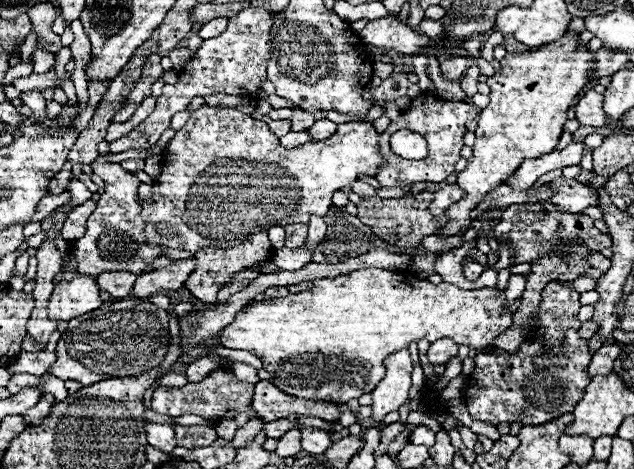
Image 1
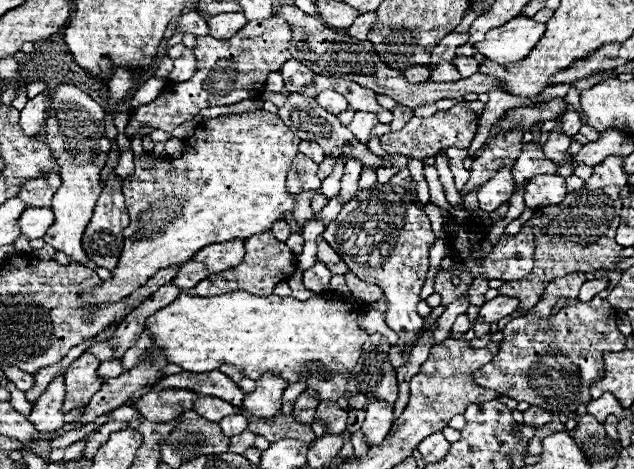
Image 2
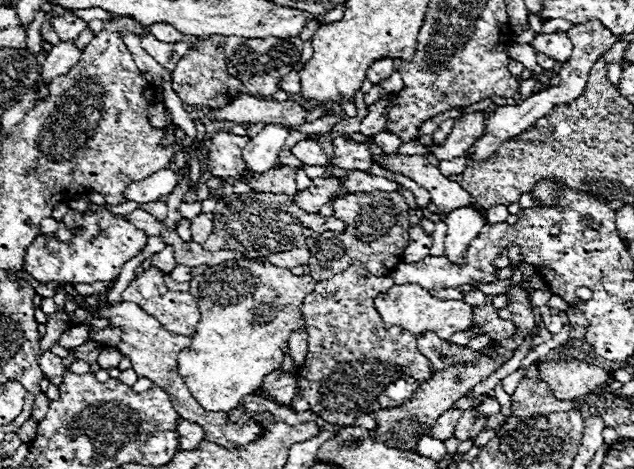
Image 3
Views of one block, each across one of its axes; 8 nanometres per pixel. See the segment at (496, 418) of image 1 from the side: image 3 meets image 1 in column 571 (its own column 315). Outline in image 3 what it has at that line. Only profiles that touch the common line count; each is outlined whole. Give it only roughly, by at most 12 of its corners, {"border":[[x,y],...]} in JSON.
{"border":[[348,266],[304,298],[290,408],[352,426],[432,378],[384,330],[390,276]]}

